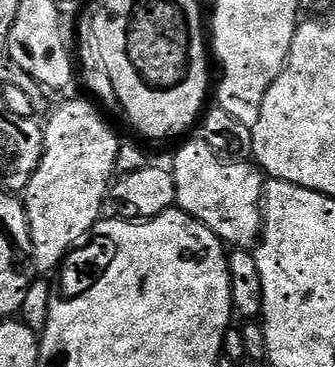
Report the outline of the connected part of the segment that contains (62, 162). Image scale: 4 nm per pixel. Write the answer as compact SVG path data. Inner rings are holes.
M85 100L63 101L50 114L49 121L44 121L43 131L45 149L31 182L25 187L23 199L27 210L27 222L31 226L33 267L38 273L49 274L45 272L56 273L66 256L92 233L97 221L102 219L105 196L117 172L117 155L122 141L117 140L112 126L97 113L96 106L88 104Z

